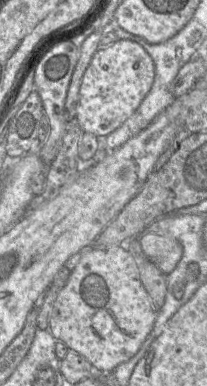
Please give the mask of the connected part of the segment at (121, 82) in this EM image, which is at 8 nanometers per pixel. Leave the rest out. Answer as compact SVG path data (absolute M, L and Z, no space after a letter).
M119 39L106 48L98 48L81 80L76 124L83 132L98 138L107 137L137 110L152 88L154 78L154 61L137 42Z

